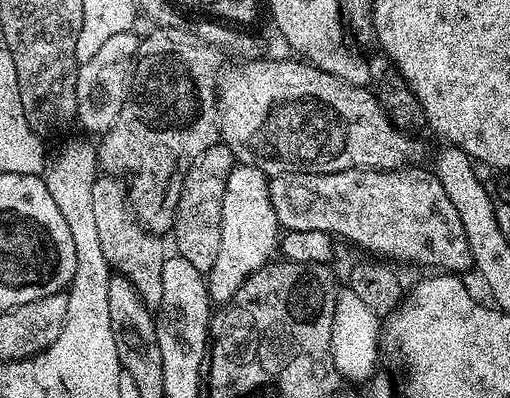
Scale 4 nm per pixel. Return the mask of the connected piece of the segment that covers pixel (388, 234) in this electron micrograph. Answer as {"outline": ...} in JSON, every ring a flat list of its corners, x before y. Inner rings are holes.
{"outline":[[408,167,405,169,346,169,345,171,337,171,336,173,285,173,275,175,270,178,271,186,269,187,269,199,273,203,273,211,277,215,280,226,287,231,325,231,334,235,336,238,344,237,347,241,352,241,355,245,361,245,365,249,369,249,370,254,383,255,379,253,388,253,391,257,396,257,399,261,412,261,415,265,428,265,428,270,442,271,447,275,463,275,466,269,472,268,471,252,469,251,469,239,465,239,465,227,461,223,460,217,457,215,453,202,449,199,449,195,445,195,445,187,441,187,441,183,436,179,434,172,430,168,415,169,416,167]]}

